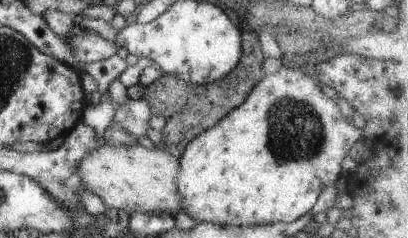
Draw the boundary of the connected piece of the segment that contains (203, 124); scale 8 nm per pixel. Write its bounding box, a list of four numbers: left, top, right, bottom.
[141,30,266,158]

